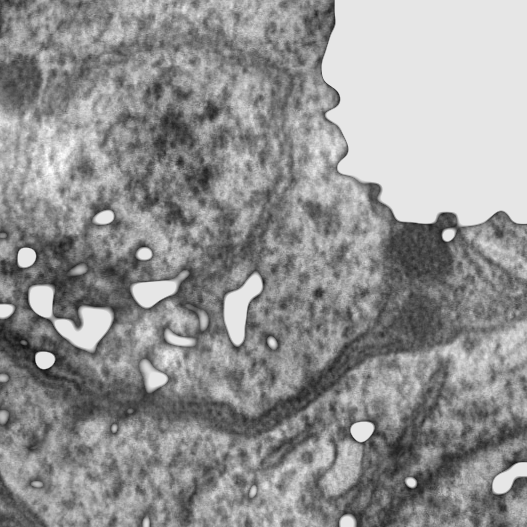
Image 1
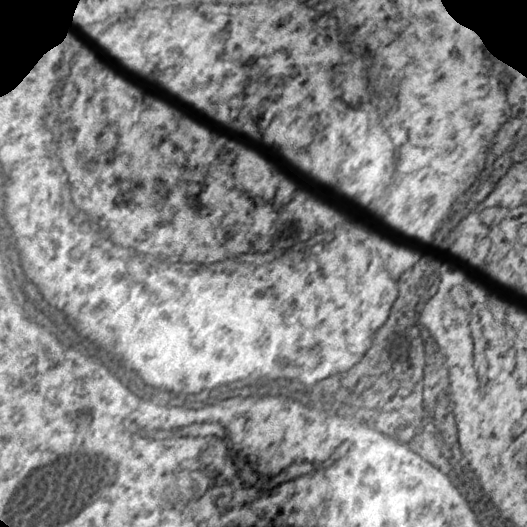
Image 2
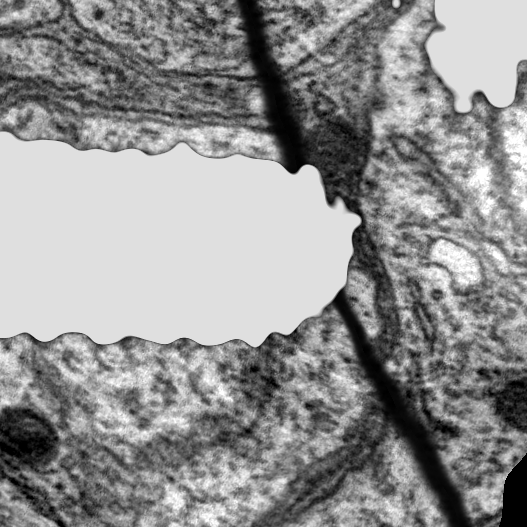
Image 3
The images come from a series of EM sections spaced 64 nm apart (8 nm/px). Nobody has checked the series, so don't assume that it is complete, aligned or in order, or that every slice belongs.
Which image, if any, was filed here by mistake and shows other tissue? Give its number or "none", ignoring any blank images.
none

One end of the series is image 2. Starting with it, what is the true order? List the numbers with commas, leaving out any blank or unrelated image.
2, 1, 3

